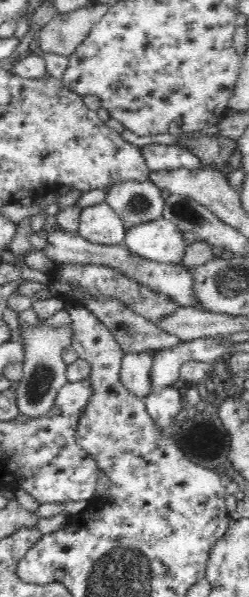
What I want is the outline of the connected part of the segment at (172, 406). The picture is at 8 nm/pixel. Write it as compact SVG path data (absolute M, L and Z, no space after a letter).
M177 382L172 386L163 388L161 392L152 390L151 394L144 399L147 412L151 416L150 419L157 425L160 432L165 432L173 424L175 416L181 410L183 401L181 400L179 386L180 384Z

